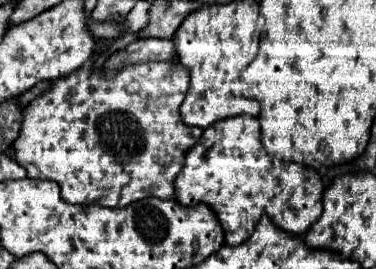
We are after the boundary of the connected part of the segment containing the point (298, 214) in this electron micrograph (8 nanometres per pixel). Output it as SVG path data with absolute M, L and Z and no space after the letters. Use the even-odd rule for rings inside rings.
M236 115L232 119L220 119L220 123L212 123L212 127L204 129L200 141L188 151L184 169L176 177L176 199L190 207L196 203L206 203L218 215L228 245L240 245L254 231L254 223L266 213L272 223L290 235L304 235L308 227L322 215L322 193L324 185L320 179L318 167L308 167L302 163L284 163L278 159L270 159L260 143L260 123L258 117L252 115Z

